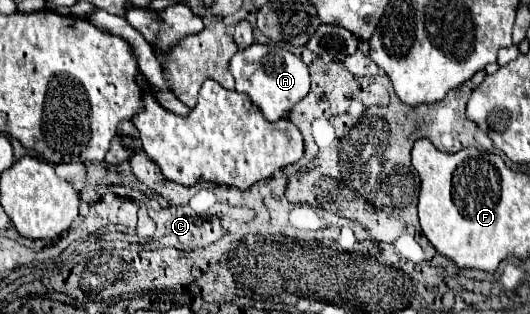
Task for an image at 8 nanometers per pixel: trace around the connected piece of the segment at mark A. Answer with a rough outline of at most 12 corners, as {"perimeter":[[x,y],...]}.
{"perimeter":[[253,44],[231,58],[235,90],[269,122],[309,92],[307,64]]}

